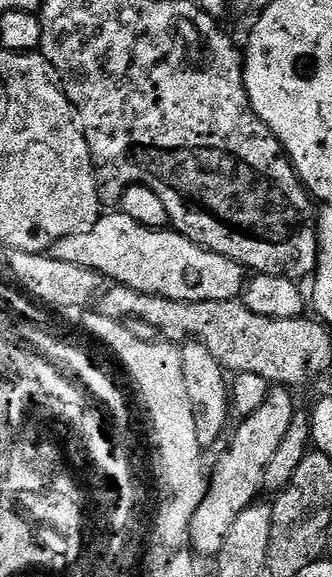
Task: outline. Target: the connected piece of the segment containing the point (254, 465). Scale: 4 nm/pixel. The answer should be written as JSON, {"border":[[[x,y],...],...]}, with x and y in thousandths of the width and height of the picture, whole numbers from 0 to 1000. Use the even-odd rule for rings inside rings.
{"border":[[[858,669],[813,671],[804,697],[780,704],[768,718],[723,730],[726,737],[705,749],[690,778],[669,787],[645,821],[639,816],[611,870],[569,896],[563,910],[569,929],[581,934],[578,948],[602,962],[620,967],[651,965],[684,932],[684,919],[696,919],[696,910],[708,906],[708,898],[720,898],[720,891],[732,891],[744,877],[765,873],[783,861],[774,858],[789,858],[804,806],[828,789],[831,776],[852,766],[864,738],[877,738],[889,719],[883,686],[870,679],[880,678]]]}

